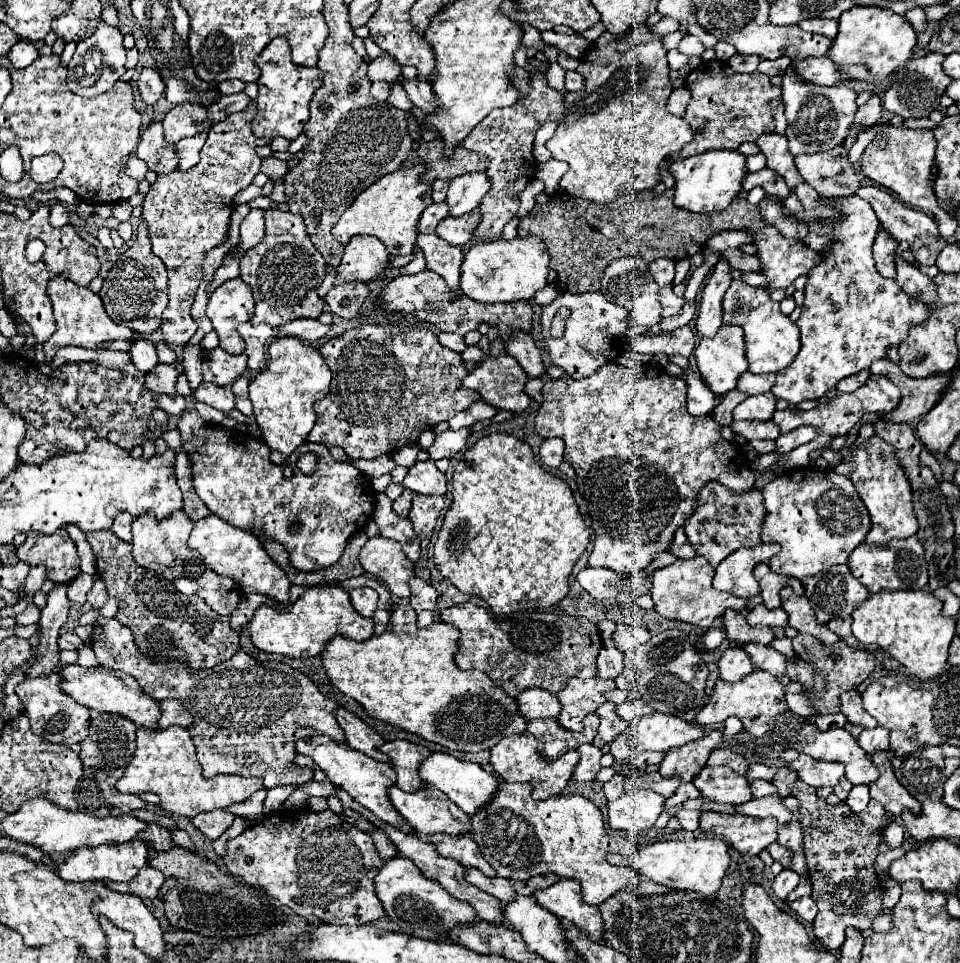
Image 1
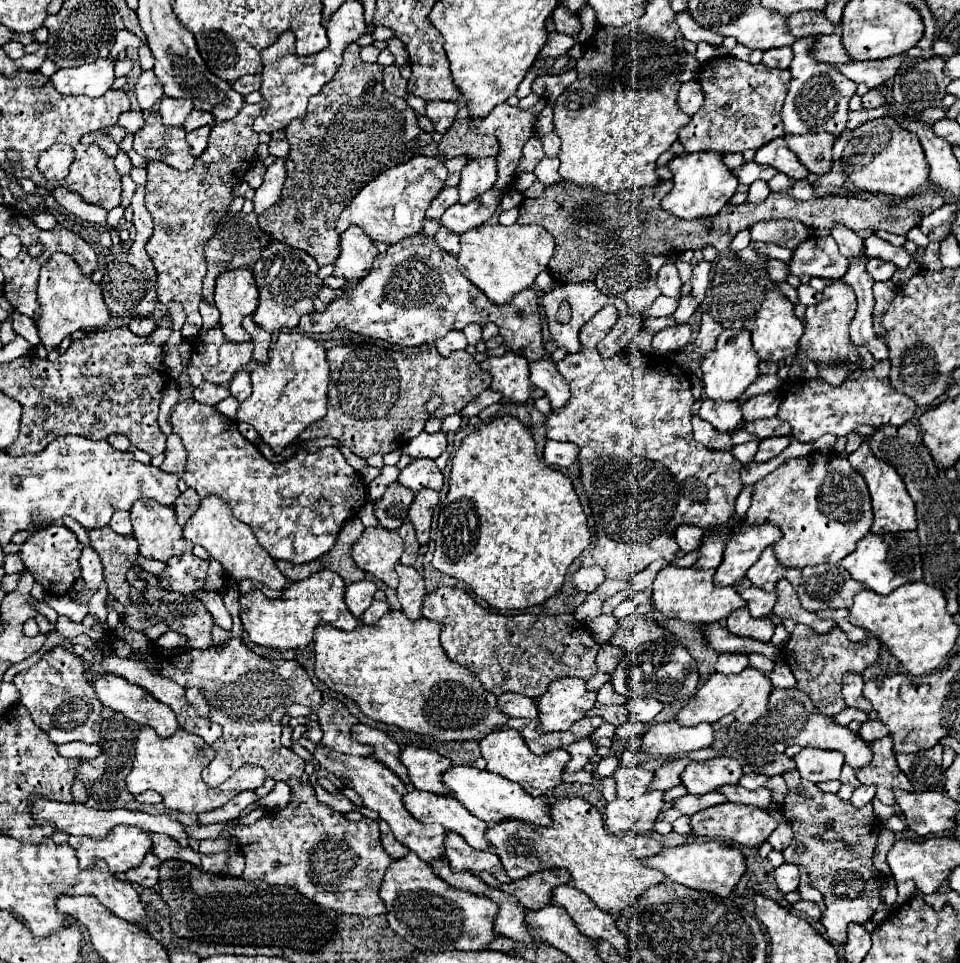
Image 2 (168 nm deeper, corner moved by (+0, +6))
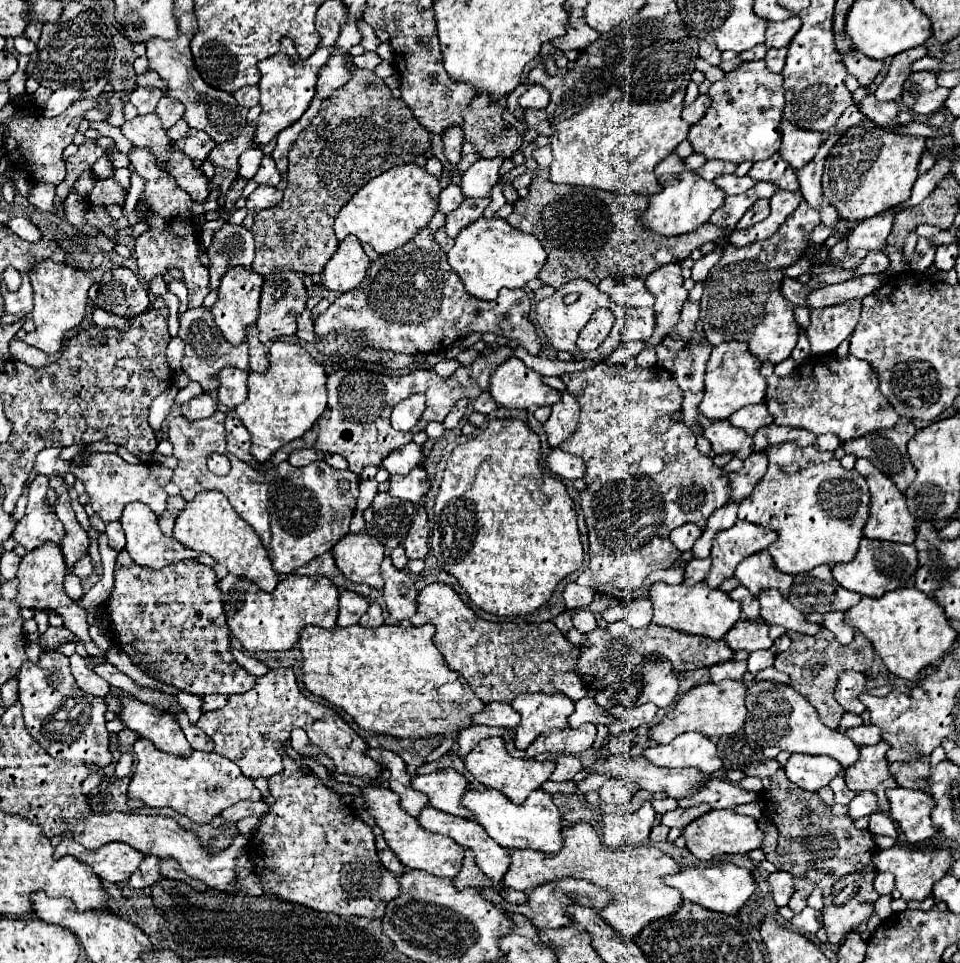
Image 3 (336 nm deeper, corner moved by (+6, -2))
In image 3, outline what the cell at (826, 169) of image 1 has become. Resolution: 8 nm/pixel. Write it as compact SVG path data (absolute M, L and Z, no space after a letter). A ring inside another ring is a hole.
M781 121L781 157L793 167L803 169L817 153L821 145L821 133L797 129L789 121Z

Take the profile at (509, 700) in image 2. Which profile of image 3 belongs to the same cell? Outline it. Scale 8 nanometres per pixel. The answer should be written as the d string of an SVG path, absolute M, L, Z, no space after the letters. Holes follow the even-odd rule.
M487 703L485 709L477 715L473 715L473 723L475 725L495 725L495 727L507 727L507 729L515 729L519 725L521 717L519 713L507 705L507 703Z

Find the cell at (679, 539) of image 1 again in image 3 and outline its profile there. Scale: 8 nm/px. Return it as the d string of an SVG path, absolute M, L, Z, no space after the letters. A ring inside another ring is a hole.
M685 523L685 525L677 527L677 529L673 529L671 541L673 541L673 545L675 545L681 553L687 553L687 551L691 551L693 543L701 537L701 533L703 533L703 531L701 531L697 525Z

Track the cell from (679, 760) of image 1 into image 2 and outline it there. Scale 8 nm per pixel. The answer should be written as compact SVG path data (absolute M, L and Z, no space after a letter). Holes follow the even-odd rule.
M677 759L677 761L671 761L671 763L665 763L661 769L655 771L655 777L649 785L649 789L659 789L659 791L669 791L671 787L679 785L679 777L683 773L683 769L687 767L687 761L689 759Z

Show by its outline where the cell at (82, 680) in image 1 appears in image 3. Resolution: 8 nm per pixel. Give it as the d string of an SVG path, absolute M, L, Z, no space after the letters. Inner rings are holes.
M119 697L119 703L121 703L119 719L127 729L135 731L139 737L153 741L153 745L159 751L173 753L173 755L191 753L191 745L181 733L181 727L173 715L153 705L141 703L133 697Z

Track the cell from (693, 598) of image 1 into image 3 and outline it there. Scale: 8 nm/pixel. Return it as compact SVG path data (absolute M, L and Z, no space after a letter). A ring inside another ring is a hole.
M653 583L651 587L651 603L653 603L653 621L663 627L671 627L683 633L703 635L709 639L721 639L739 619L741 619L741 605L737 601L729 599L727 593L721 589L711 589L705 583L697 583L693 587L679 583L679 585L667 585L667 583Z

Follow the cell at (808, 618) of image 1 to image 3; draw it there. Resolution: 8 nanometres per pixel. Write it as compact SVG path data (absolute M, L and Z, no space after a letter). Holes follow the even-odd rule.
M765 589L757 599L761 603L761 617L767 625L781 625L787 631L799 631L805 635L815 635L823 629L819 623L809 623L777 589Z

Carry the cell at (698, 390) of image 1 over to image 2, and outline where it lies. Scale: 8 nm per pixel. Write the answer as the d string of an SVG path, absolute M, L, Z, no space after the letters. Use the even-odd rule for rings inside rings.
M703 401L699 409L699 417L709 421L717 431L731 433L737 429L737 425L743 421L741 405L737 401L725 403L725 401Z

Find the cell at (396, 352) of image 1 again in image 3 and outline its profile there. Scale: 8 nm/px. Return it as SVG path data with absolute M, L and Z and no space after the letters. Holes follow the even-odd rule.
M497 347L497 351L489 353L487 357L475 359L471 365L463 367L459 365L457 371L443 379L433 369L413 369L403 375L387 375L387 373L375 373L369 369L339 369L327 377L327 395L329 403L325 413L317 419L317 423L297 441L289 443L293 449L319 449L329 453L339 453L349 463L349 469L353 473L361 473L367 465L381 465L381 461L397 447L413 441L413 435L417 431L423 431L429 421L443 423L445 417L451 413L455 403L459 399L475 401L481 393L489 389L489 377L491 373L509 357L519 357L527 367L537 371L539 375L561 375L567 371L581 371L587 367L593 367L589 361L551 361L543 357L531 357L523 347L511 349L511 347ZM413 393L423 393L427 397L427 407L421 417L421 421L407 433L399 433L391 427L389 417L391 409L405 397Z

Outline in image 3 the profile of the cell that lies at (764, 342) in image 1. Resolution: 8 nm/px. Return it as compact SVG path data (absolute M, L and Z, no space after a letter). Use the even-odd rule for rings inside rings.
M805 201L785 219L781 231L765 241L755 241L745 247L725 245L723 255L715 267L711 267L701 297L701 321L705 327L705 337L711 345L735 339L745 341L749 351L759 357L759 361L769 361L773 365L785 361L799 337L799 325L793 319L793 303L787 301L781 291L783 267L797 261L807 243L807 233L819 225L819 211L811 209Z

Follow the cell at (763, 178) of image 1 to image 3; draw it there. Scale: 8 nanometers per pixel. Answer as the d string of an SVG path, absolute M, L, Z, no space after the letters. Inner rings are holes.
M721 175L713 181L717 187L721 187L725 191L725 195L739 195L745 193L747 189L751 189L757 181L753 181L749 175L745 177L737 177L737 175Z

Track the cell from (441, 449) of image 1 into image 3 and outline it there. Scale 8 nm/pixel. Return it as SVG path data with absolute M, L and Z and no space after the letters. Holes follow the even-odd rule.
M407 443L401 445L399 449L395 449L393 453L389 453L389 457L383 459L383 467L391 473L391 475L407 475L411 469L423 465L425 461L425 453L421 451L421 445L417 443Z

